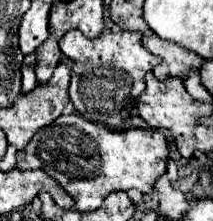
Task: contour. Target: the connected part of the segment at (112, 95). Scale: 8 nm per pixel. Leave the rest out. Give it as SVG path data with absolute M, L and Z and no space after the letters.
M69 31L61 37L59 47L65 57L73 61L73 73L71 73L71 85L69 85L69 97L75 105L77 113L91 123L107 125L109 129L121 129L125 121L133 115L133 109L137 105L137 99L145 91L145 73L151 71L155 65L161 63L157 55L147 51L147 47L141 43L143 35L133 31L119 31L119 33L103 33L97 39L85 39L79 31Z

